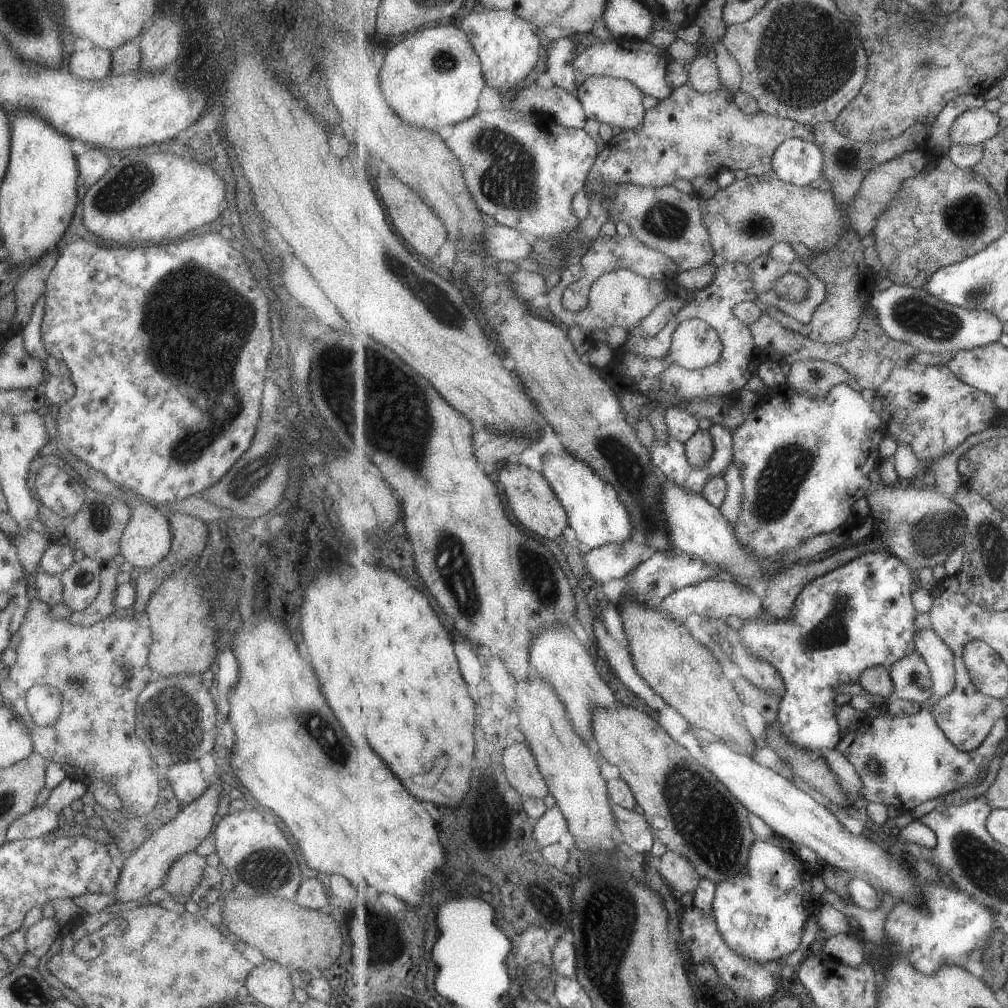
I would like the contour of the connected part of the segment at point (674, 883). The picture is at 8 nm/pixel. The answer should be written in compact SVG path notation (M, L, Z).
M667 850L654 864L667 886L682 894L695 892L702 882L695 866L675 852Z

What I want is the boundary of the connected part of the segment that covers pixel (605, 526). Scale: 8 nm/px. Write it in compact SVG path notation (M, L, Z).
M552 451L543 456L543 464L543 476L563 504L570 528L575 531L583 549L599 549L609 544L623 545L633 538L634 525L616 491L585 462L579 461L567 451L565 456Z

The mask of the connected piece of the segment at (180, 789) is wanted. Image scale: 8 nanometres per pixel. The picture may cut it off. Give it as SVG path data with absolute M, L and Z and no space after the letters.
M197 760L178 761L169 764L160 771L160 776L168 783L172 794L181 806L196 800L206 790L206 783L203 781L204 776L201 773Z

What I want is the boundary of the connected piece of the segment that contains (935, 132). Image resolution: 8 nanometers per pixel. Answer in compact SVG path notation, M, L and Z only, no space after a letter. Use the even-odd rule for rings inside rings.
M971 94L959 96L955 101L939 114L937 121L932 125L931 135L927 137L926 146L932 152L935 146L944 146L950 149L953 146L951 130L955 120L967 110L982 108L985 100L981 96Z

